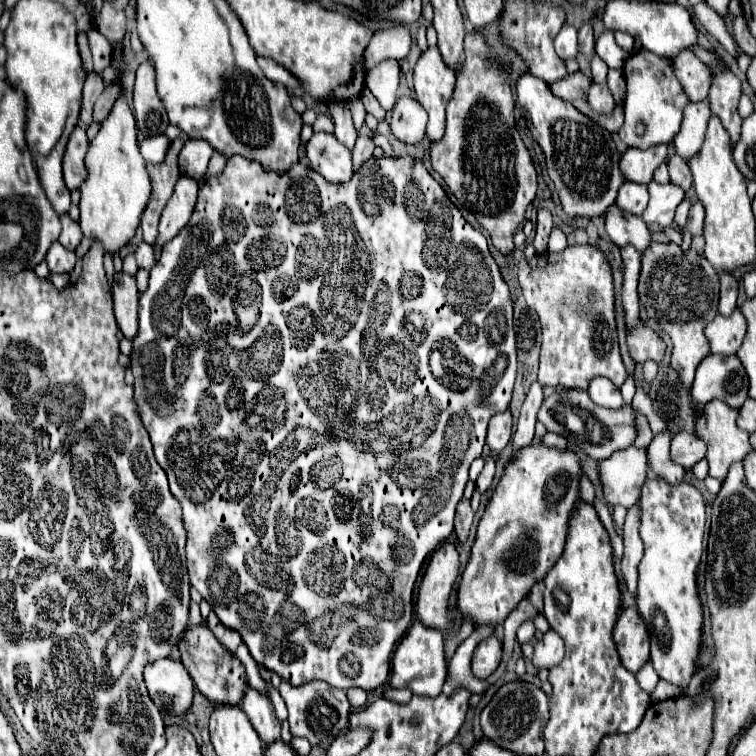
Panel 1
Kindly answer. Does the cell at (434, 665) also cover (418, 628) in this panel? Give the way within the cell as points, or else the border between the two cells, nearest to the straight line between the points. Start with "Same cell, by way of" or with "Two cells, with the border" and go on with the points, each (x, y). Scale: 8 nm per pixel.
Same cell, by way of (432, 642)

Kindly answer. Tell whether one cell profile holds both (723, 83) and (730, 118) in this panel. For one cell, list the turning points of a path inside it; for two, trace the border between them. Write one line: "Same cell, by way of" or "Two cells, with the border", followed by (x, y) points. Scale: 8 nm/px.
Same cell, by way of (726, 102)

